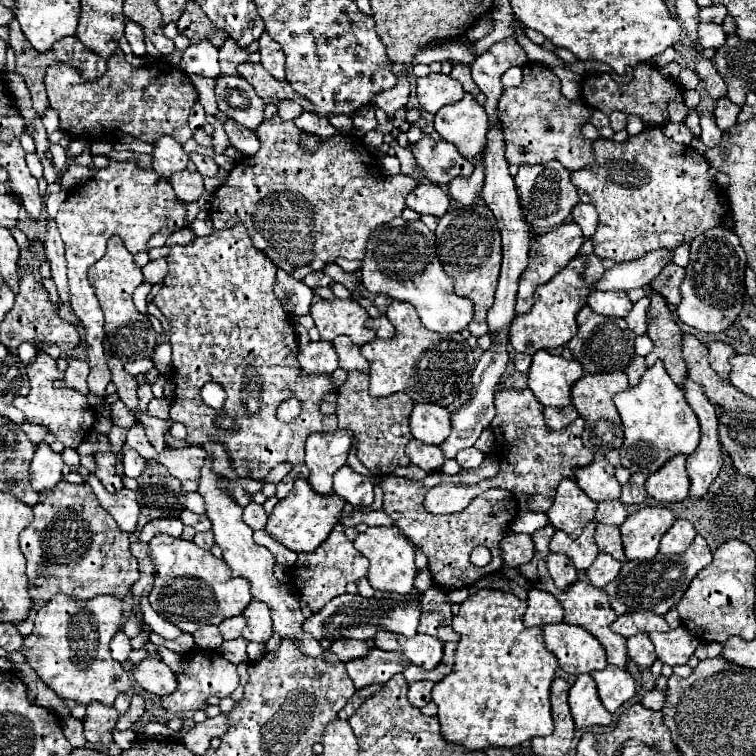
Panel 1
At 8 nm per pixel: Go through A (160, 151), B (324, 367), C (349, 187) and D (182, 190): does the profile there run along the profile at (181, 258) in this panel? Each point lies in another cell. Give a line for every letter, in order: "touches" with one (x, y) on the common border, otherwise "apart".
A: apart
B: touches (300, 371)
C: touches (251, 241)
D: apart

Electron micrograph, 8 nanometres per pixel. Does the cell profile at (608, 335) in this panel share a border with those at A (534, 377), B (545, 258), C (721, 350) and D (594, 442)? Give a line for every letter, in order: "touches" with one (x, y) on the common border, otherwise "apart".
A: touches (580, 364)
B: apart
C: apart
D: touches (604, 372)

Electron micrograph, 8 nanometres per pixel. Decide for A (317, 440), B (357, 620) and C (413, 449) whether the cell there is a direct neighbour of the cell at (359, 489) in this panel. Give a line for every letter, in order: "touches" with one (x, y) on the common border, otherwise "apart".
A: touches (333, 476)
B: apart
C: apart

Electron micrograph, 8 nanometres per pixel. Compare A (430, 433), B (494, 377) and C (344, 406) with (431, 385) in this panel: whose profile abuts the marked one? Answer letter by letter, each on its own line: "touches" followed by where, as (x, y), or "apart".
A: touches (433, 403)
B: touches (472, 371)
C: touches (388, 395)

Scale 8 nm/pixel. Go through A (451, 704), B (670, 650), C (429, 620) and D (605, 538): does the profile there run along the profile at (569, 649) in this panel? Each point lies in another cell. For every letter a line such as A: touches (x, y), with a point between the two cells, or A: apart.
A: touches (547, 648)
B: apart
C: apart
D: apart

